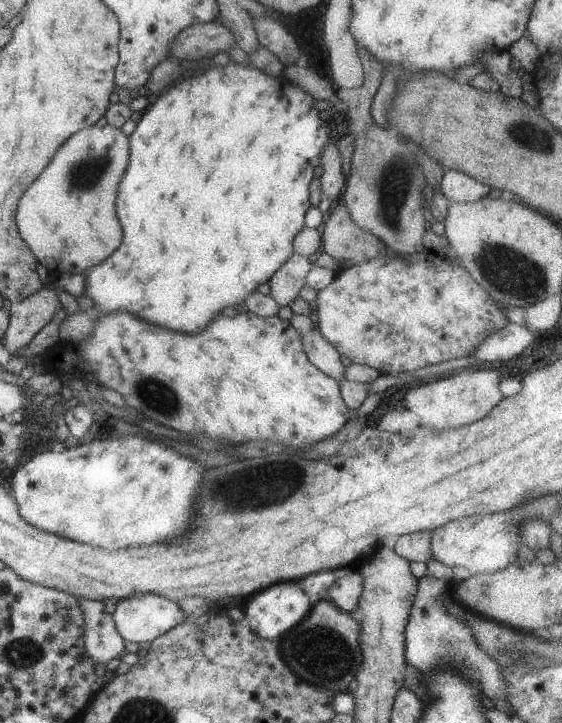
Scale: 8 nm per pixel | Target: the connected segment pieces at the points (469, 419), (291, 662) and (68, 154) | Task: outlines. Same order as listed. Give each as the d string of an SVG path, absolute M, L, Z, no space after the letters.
M472 370L450 378L442 378L422 386L410 388L404 396L403 405L420 418L420 426L434 431L458 429L484 419L496 404L503 400L499 390L500 374L496 370Z
M329 599L320 600L312 606L311 612L295 628L284 634L278 641L280 652L286 665L302 680L318 689L332 694L350 692L356 682L355 677L363 664L363 651L360 643L361 626L350 613L336 607Z
M112 126L76 132L54 156L40 178L24 192L15 220L20 237L37 262L52 274L80 274L108 258L120 246L122 226L116 214L116 188L128 166L129 136Z

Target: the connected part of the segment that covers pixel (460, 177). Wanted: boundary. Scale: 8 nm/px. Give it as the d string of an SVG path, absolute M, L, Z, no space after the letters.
M446 171L441 191L450 203L472 203L485 198L491 188L459 171Z

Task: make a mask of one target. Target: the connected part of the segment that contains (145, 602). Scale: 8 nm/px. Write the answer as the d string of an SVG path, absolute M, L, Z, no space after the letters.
M153 593L123 599L114 610L113 618L124 641L140 645L152 643L186 620L176 601Z

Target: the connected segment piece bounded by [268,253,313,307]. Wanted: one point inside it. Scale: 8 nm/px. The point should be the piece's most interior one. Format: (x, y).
(285, 285)

